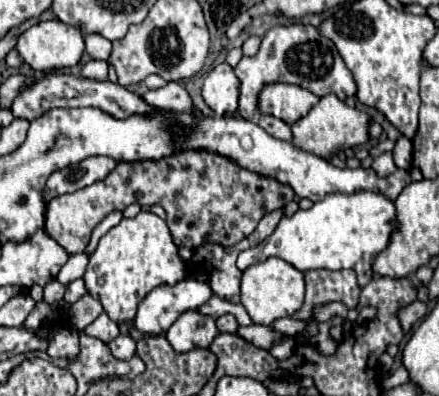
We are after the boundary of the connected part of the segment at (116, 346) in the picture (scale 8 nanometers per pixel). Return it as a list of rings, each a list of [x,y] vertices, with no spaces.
[[[121,334],[115,340],[111,340],[109,348],[111,348],[113,356],[119,360],[129,360],[135,356],[135,340],[129,334]]]

